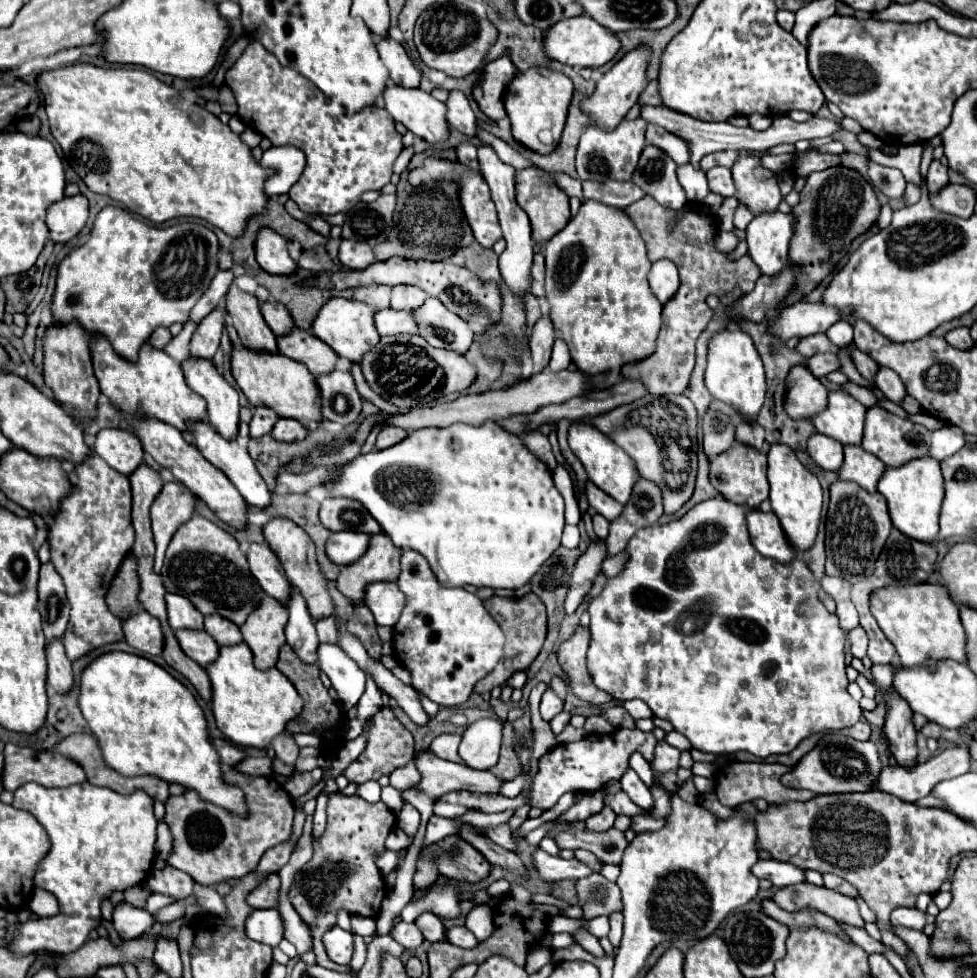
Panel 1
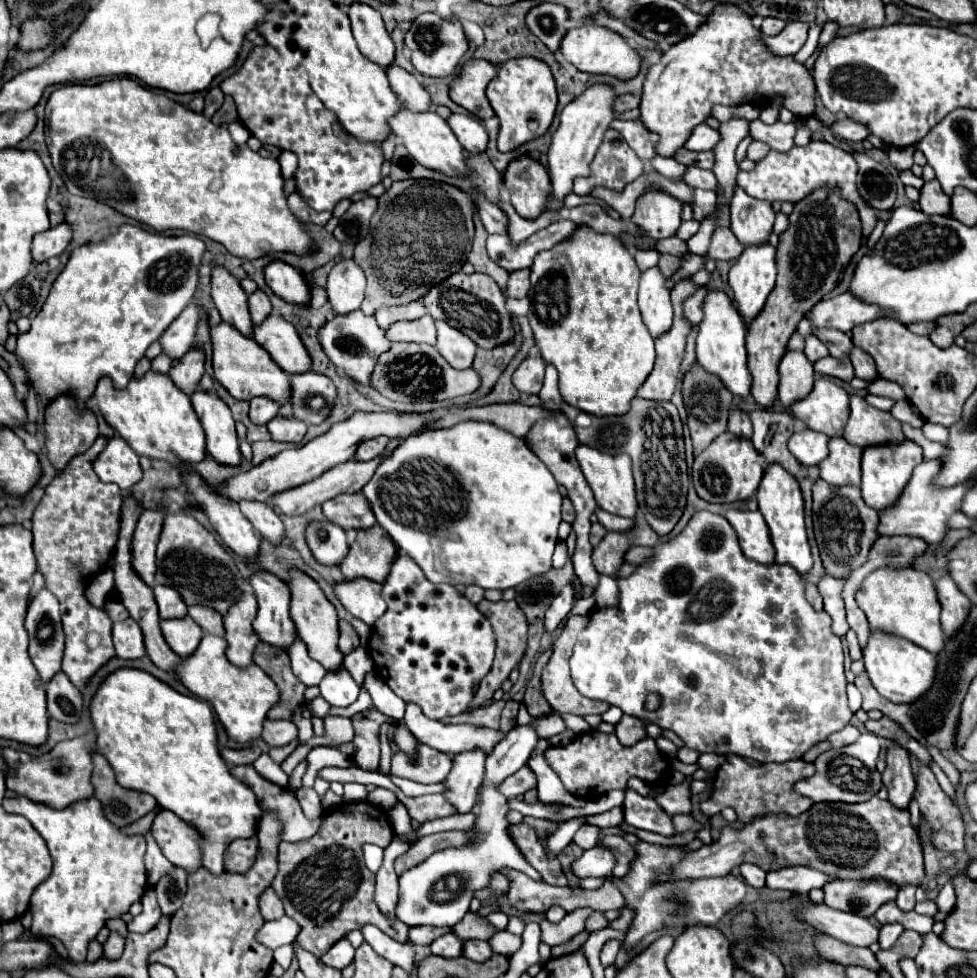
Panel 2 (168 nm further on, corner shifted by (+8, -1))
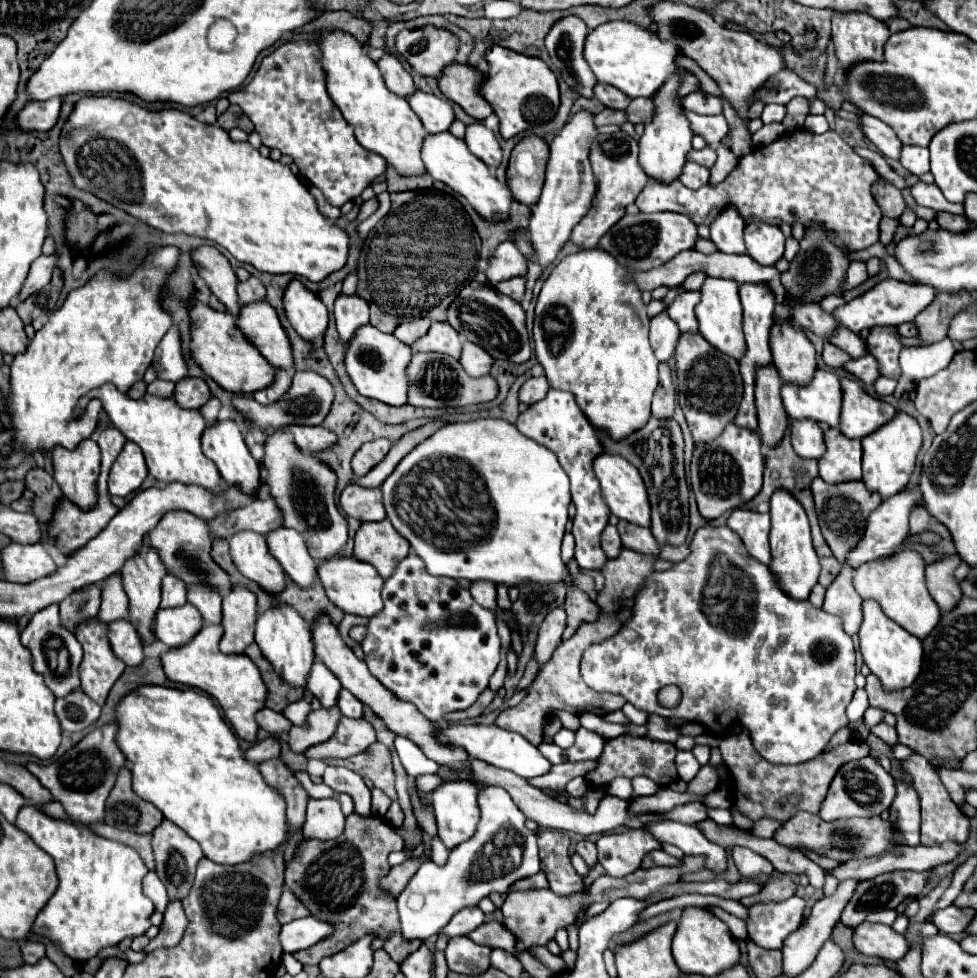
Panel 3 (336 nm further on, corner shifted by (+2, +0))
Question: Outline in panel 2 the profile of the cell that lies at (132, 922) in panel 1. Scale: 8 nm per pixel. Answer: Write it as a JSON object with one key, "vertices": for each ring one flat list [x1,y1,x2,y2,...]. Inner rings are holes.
{"vertices":[[111,933,107,943,103,945,103,957,113,961,113,959,119,959,121,953,123,953,123,945,125,945,125,939,121,939,117,933]]}

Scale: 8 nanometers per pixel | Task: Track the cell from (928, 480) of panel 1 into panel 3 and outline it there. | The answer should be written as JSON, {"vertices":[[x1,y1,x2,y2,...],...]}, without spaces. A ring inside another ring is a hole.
{"vertices":[[897,412,891,424,895,424,891,430,889,430,889,424,885,424,861,440,863,444,863,484,869,488,869,492,877,492,881,498,889,498,907,486,915,470,919,450,923,446,921,428,915,418,911,418,905,412]]}

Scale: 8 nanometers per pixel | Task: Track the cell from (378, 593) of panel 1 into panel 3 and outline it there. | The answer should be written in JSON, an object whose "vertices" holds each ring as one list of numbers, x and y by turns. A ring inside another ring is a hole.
{"vertices":[[337,556,331,558,323,564,319,564,317,574,323,582,323,588,327,592,327,596,347,614,355,614,355,616,375,616,381,608,383,608,383,600,381,600,381,588,383,588,383,578,377,574,377,570,367,564,367,562,359,562,353,556,345,558,345,556]]}

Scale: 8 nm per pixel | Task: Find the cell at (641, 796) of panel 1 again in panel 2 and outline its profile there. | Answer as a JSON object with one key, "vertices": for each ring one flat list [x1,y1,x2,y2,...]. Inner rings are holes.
{"vertices":[[627,789,623,811,625,811,625,823,635,829,653,831,663,837,679,835,673,827,671,815,667,815,663,811,663,807,659,807,657,801,651,797,643,797,643,795]]}

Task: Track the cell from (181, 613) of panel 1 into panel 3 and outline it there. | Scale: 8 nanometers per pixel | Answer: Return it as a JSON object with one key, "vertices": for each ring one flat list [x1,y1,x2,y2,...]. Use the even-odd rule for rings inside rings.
{"vertices":[[167,574,163,578,161,590,161,608,177,608,187,602,187,586,183,580]]}

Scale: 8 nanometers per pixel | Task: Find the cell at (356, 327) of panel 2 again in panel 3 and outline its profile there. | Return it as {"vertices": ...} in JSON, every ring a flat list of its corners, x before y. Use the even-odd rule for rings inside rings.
{"vertices":[[365,324,357,328,357,334,353,334,353,340,345,348,345,368,361,396,375,398,391,406,401,406,407,402,405,366,409,364,411,356,413,350,407,344,401,344,401,340,397,340,393,334,381,332,371,324]]}

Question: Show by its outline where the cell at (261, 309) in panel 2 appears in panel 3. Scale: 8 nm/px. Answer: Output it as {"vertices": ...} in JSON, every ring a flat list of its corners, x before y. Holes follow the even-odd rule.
{"vertices":[[251,276,251,278,245,280,245,282,239,282,237,294,239,294,239,302,241,302,241,304,263,302,265,296,267,296,263,282,261,282,259,278,255,278,255,276]]}

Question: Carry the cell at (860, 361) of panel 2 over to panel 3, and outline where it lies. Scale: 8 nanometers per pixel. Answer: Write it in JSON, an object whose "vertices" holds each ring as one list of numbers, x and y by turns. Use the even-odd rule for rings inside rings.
{"vertices":[[839,326,837,334,833,336,833,344,839,346,841,350,845,350,851,358,861,358,867,354,865,342,855,332,849,332,845,326]]}

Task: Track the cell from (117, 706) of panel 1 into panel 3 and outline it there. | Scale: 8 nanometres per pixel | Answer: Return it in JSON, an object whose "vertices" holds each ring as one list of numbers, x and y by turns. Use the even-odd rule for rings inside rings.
{"vertices":[[145,684,131,690,115,706,117,746,133,774,133,792,155,804,163,816,199,842,203,854,217,864,239,864,255,852,275,850,287,834,285,800,269,788,255,766,251,766,237,744,235,734,221,718,207,694]]}

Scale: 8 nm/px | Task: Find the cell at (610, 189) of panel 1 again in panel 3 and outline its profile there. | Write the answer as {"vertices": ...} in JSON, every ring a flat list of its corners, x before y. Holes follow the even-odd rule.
{"vertices":[[799,128,745,154,717,188,703,186,689,190,679,178,669,184,649,180,635,204,641,212,679,212,689,216,695,224,711,224,715,212,719,214,727,204,735,204,745,220,751,218,769,224,793,224,797,220,803,226,823,222,839,246,865,250,879,242,881,210,871,196,871,184,875,180,877,172,873,166,857,156,839,134,811,134]]}

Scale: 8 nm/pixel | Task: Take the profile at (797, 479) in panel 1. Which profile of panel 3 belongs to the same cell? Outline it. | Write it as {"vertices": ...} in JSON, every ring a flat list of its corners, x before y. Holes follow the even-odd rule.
{"vertices":[[777,488,777,492,773,492,769,506,771,506,769,542,771,542,771,556,773,556,769,568,777,576,781,588,789,596,793,596,797,600,805,600,805,598,809,598,809,592,817,584,817,578,819,578,819,558,817,558,813,542,811,542,807,514,805,514,803,506,797,504,795,496,789,496,789,492,785,492,783,488]]}

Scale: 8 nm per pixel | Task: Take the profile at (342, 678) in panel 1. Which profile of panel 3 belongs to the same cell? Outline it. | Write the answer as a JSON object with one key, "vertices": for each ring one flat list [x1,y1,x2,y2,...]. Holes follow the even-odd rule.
{"vertices":[[345,688,339,692,339,700,337,700,339,710,343,712,343,716,347,718,361,718,363,716,363,702,357,700,351,692,347,692]]}

